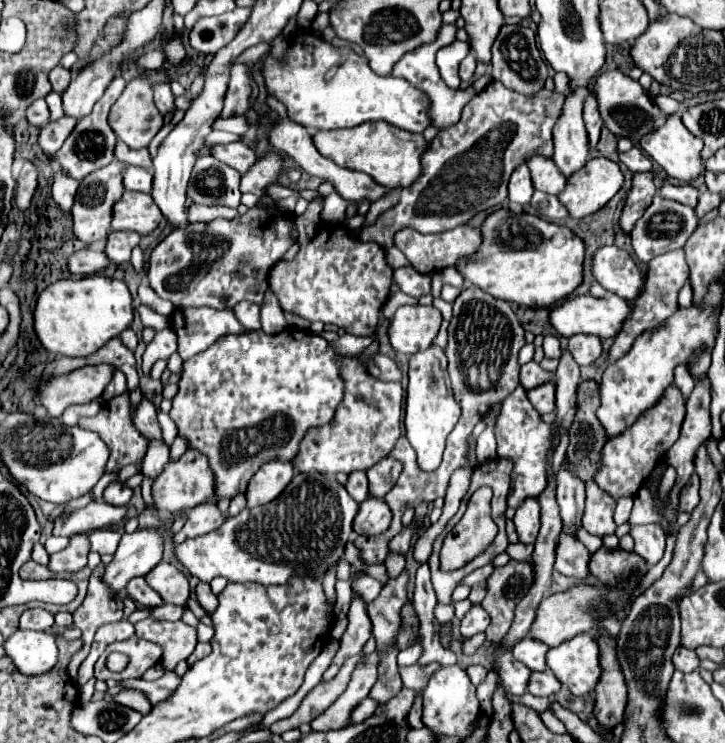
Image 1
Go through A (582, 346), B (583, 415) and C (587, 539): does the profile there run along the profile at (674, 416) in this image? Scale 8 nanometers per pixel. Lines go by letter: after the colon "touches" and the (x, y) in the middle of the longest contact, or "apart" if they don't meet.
A: apart
B: touches (601, 459)
C: apart

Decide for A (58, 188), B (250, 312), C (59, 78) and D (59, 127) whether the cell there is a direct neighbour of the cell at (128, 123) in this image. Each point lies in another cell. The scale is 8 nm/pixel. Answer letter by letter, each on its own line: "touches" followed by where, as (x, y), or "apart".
A: apart
B: apart
C: apart
D: apart

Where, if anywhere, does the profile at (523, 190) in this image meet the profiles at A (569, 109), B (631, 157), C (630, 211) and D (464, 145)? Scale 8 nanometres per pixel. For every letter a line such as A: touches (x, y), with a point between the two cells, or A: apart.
A: apart
B: apart
C: apart
D: touches (510, 177)

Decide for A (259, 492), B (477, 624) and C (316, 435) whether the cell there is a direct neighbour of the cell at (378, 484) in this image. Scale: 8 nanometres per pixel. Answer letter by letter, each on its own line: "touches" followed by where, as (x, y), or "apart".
A: apart
B: apart
C: touches (378, 461)

